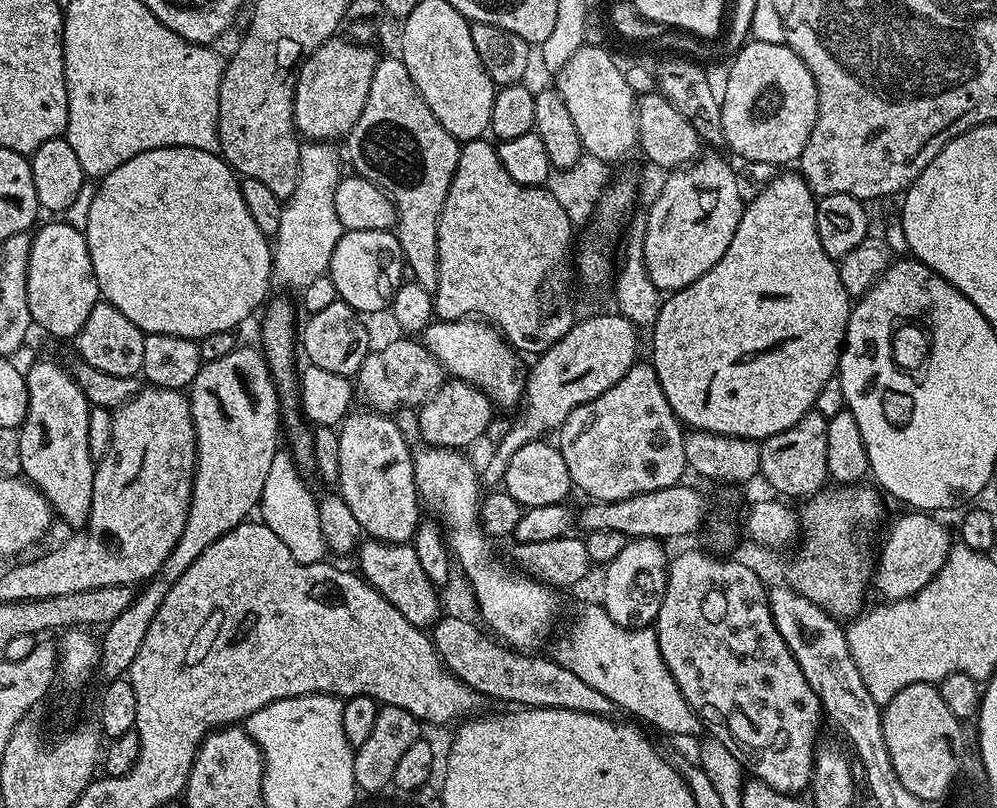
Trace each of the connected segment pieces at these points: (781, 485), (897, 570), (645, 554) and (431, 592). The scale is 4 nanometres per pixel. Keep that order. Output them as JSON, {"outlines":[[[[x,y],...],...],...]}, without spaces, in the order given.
{"outlines":[[[[810,411],[790,430],[782,430],[782,434],[774,434],[760,444],[760,471],[759,475],[781,497],[800,496],[807,498],[819,492],[829,483],[826,470],[826,426],[828,417]]],[[[919,510],[905,511],[905,516],[900,516],[888,528],[888,533],[884,536],[880,548],[878,544],[878,555],[874,560],[874,588],[881,592],[885,601],[905,600],[911,596],[916,596],[923,590],[930,581],[942,570],[942,566],[948,557],[948,551],[952,549],[954,536],[947,532],[939,524],[935,515],[921,512]]],[[[637,536],[629,539],[626,546],[622,546],[622,550],[618,553],[618,558],[614,558],[614,562],[610,562],[603,569],[604,572],[604,593],[598,597],[599,603],[618,624],[624,628],[646,628],[655,625],[658,618],[658,610],[662,606],[662,598],[666,590],[666,582],[668,581],[668,566],[670,563],[669,553],[664,553],[665,545],[659,540],[651,540],[650,538],[642,538]]],[[[365,539],[359,545],[360,556],[359,575],[368,581],[368,585],[382,594],[406,622],[410,622],[416,628],[431,629],[432,625],[442,615],[441,593],[426,576],[422,565],[418,562],[418,554],[415,553],[411,543],[406,544],[382,544],[378,540]]]]}

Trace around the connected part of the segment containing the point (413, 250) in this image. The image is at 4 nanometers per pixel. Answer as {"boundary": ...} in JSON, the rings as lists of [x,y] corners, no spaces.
{"boundary":[[[377,59],[374,78],[370,82],[370,94],[366,98],[366,106],[362,106],[362,114],[352,131],[346,137],[348,151],[346,156],[352,160],[355,175],[365,176],[379,188],[391,196],[396,207],[395,233],[402,246],[404,263],[411,279],[428,292],[435,293],[438,286],[438,222],[442,214],[442,206],[446,202],[446,194],[450,190],[450,182],[454,178],[454,170],[458,166],[461,141],[454,139],[449,132],[434,118],[430,106],[418,94],[404,61]]]}

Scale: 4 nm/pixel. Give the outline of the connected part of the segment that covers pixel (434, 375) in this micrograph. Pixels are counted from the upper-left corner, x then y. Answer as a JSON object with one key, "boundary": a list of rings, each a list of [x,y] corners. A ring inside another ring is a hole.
{"boundary":[[[401,338],[377,352],[369,351],[354,377],[354,388],[373,412],[393,414],[400,408],[419,409],[446,383],[444,367],[416,338]]]}

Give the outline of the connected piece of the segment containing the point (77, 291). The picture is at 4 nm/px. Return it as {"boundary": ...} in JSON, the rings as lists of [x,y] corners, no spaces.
{"boundary":[[[41,223],[32,236],[28,263],[28,305],[32,323],[37,329],[45,328],[50,335],[57,336],[60,340],[71,341],[80,333],[82,326],[86,326],[86,318],[90,318],[90,310],[94,310],[94,306],[101,303],[102,297],[98,278],[94,278],[94,266],[90,262],[90,250],[83,231],[77,225],[59,223]]]}

